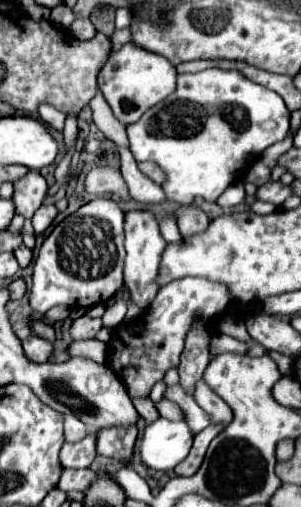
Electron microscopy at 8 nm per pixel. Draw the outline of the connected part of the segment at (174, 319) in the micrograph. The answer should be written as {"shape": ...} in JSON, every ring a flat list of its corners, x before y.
{"shape":[[180,278,162,286,142,316,134,318,132,322,122,322,112,330,106,364,122,380,132,398,146,398,152,386,160,382,170,368,178,366,184,350,184,338,196,312,200,310,210,318,224,312,228,302,230,298,226,296,226,286,214,284,206,278]]}

